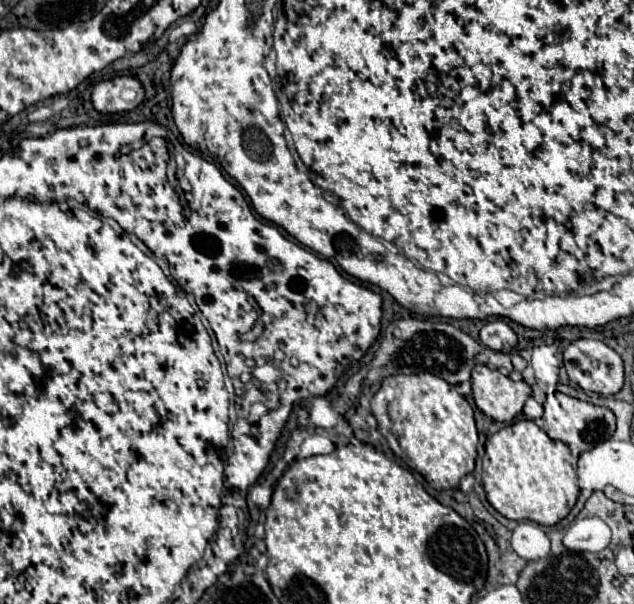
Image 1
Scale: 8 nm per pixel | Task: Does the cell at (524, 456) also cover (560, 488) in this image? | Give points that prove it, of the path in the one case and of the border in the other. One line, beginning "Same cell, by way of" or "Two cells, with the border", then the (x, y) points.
Same cell, by way of (545, 468)

